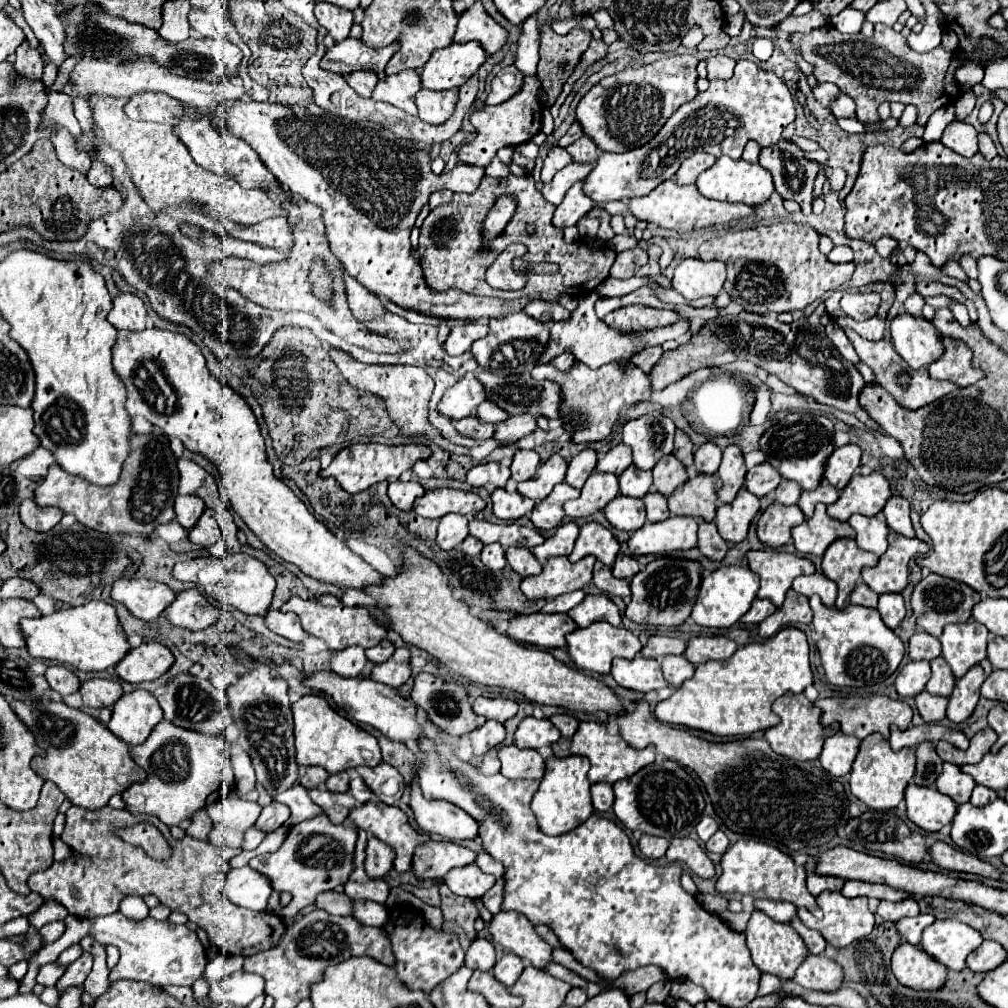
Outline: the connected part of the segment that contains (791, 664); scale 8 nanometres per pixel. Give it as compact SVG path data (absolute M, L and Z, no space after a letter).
M785 627L765 643L749 643L735 651L727 661L709 661L695 669L693 679L685 681L669 699L657 703L655 717L663 723L699 729L719 737L751 735L779 723L771 711L777 697L785 693L803 693L813 685L809 667L809 645L803 631Z

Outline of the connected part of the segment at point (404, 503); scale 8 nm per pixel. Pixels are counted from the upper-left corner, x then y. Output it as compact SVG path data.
M391 481L389 483L389 499L393 501L393 505L399 511L411 511L413 509L413 501L417 497L425 495L425 489L419 483L403 483L403 481Z

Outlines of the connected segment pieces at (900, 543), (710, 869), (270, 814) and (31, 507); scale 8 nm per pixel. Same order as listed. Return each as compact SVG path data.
M889 533L889 549L879 559L877 567L865 567L861 573L863 583L875 591L883 593L901 593L909 583L907 563L913 555L923 555L929 551L929 545L917 537L901 537L899 533Z
M691 837L673 839L665 857L669 863L673 863L673 861L685 863L699 877L707 879L707 877L715 875L715 867L711 863L711 859L705 855L705 851L699 847L699 843Z
M273 801L271 805L263 807L263 811L257 817L257 821L255 821L253 827L259 829L259 831L263 831L263 833L271 833L271 831L279 829L285 823L287 817L289 817L289 809L285 805L281 805L281 803Z
M27 499L21 503L21 521L25 527L45 533L51 531L63 517L63 513L59 509L41 509L33 499Z

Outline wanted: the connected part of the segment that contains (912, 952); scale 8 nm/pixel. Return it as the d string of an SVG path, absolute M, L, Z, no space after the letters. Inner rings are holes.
M901 943L893 953L891 967L897 981L915 991L939 991L947 981L947 969L915 949L915 945Z

